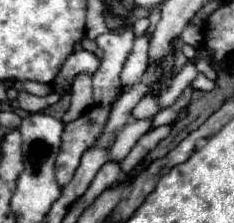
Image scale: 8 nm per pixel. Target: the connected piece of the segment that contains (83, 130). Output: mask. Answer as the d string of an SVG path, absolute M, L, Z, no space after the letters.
M113 104L93 106L93 108L85 110L77 120L73 120L65 126L61 150L59 150L59 156L55 162L59 186L65 186L67 182L71 182L71 178L81 162L83 152L89 150L91 146L95 146L95 142L99 140L99 136L103 134L103 130L109 122L111 108L113 108Z

